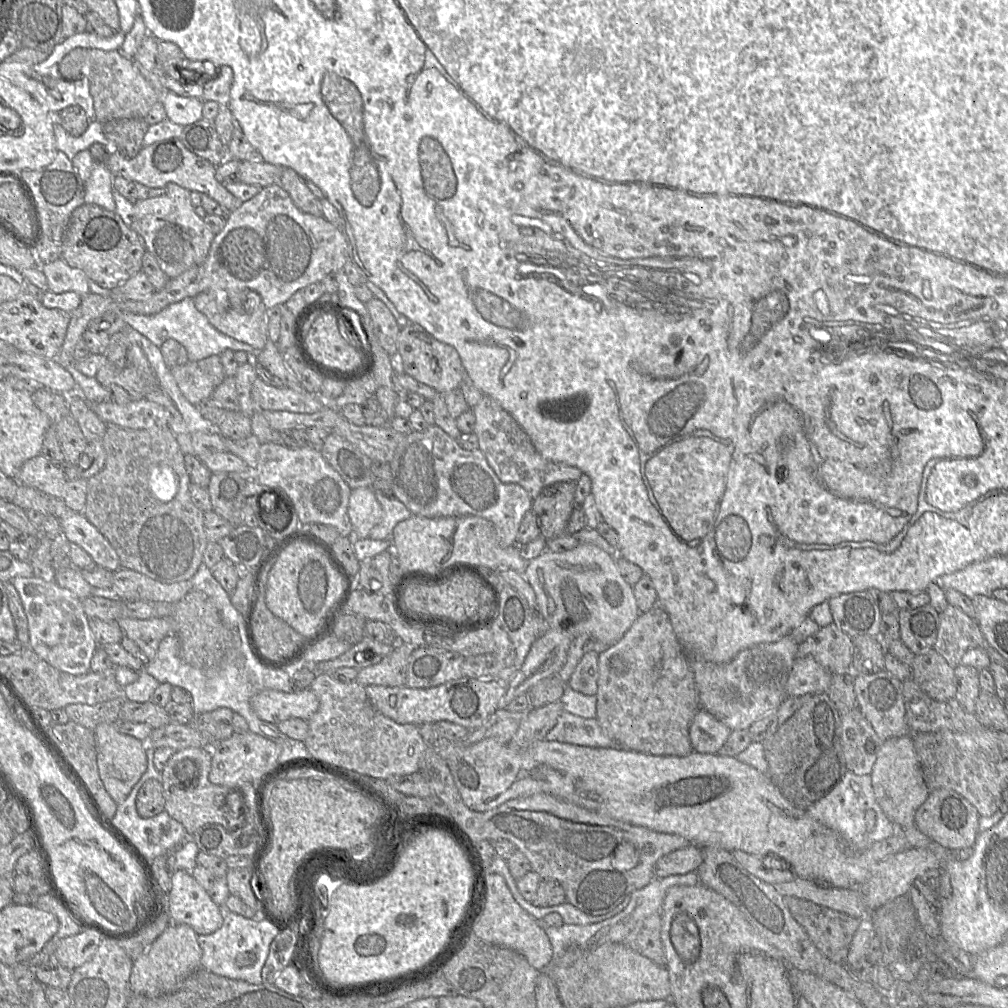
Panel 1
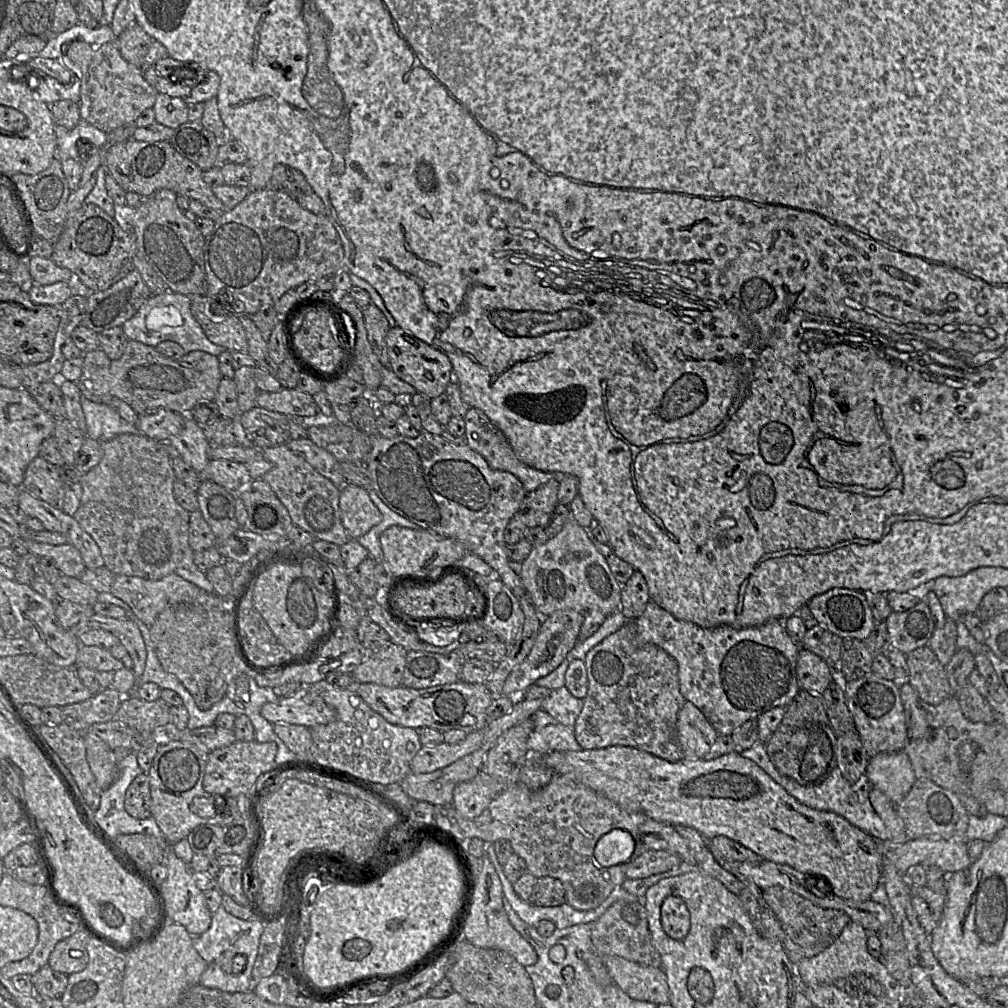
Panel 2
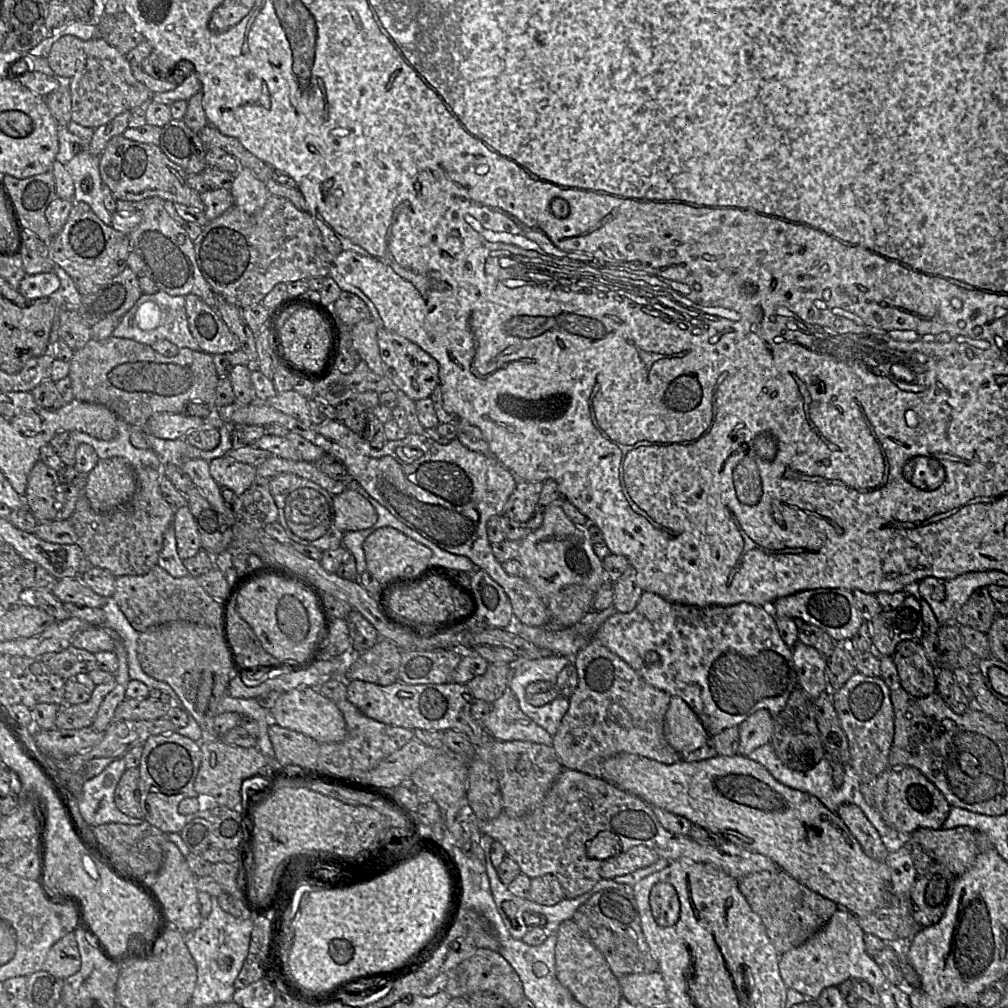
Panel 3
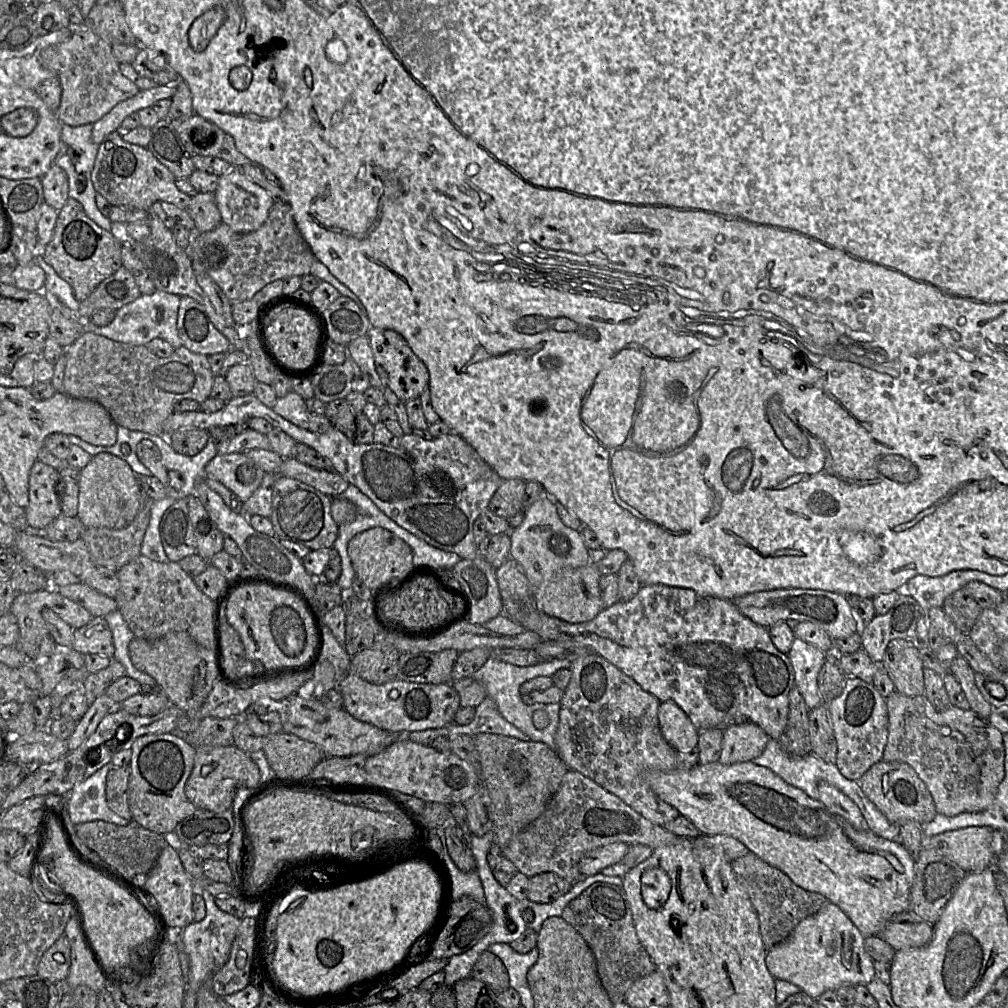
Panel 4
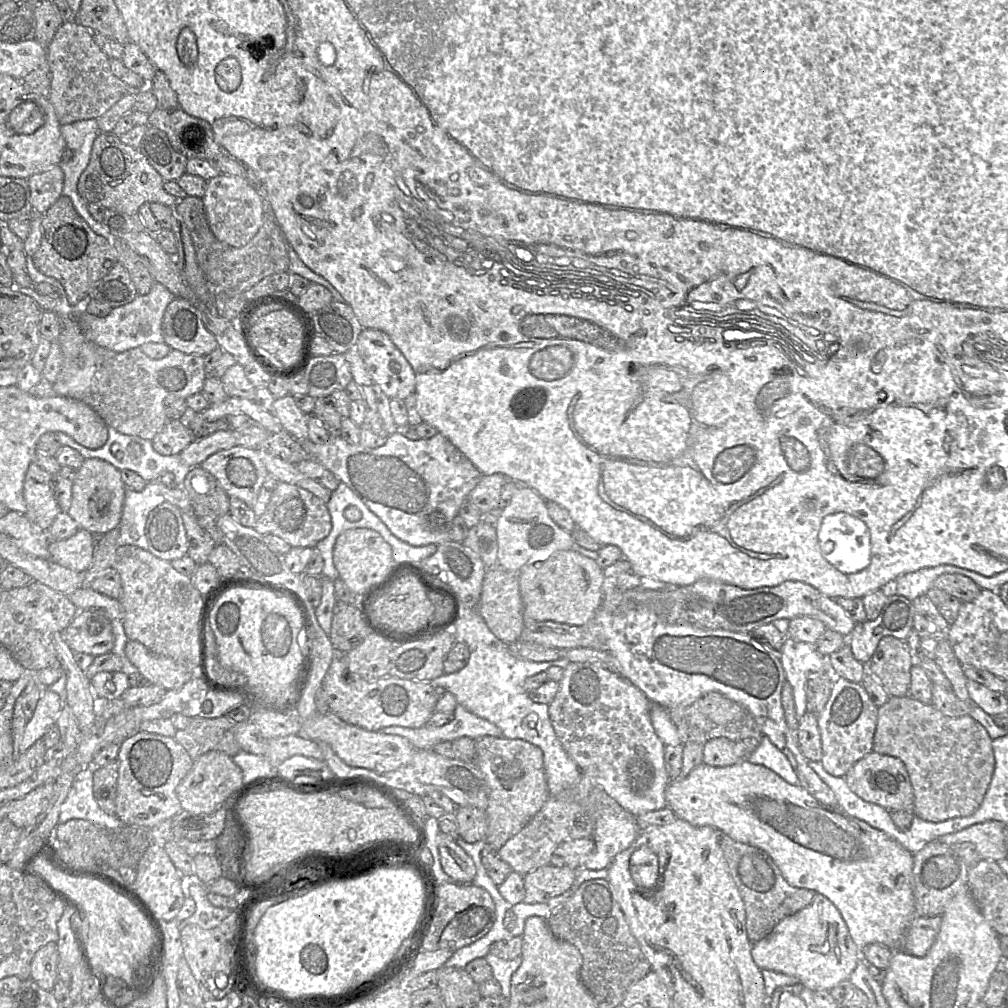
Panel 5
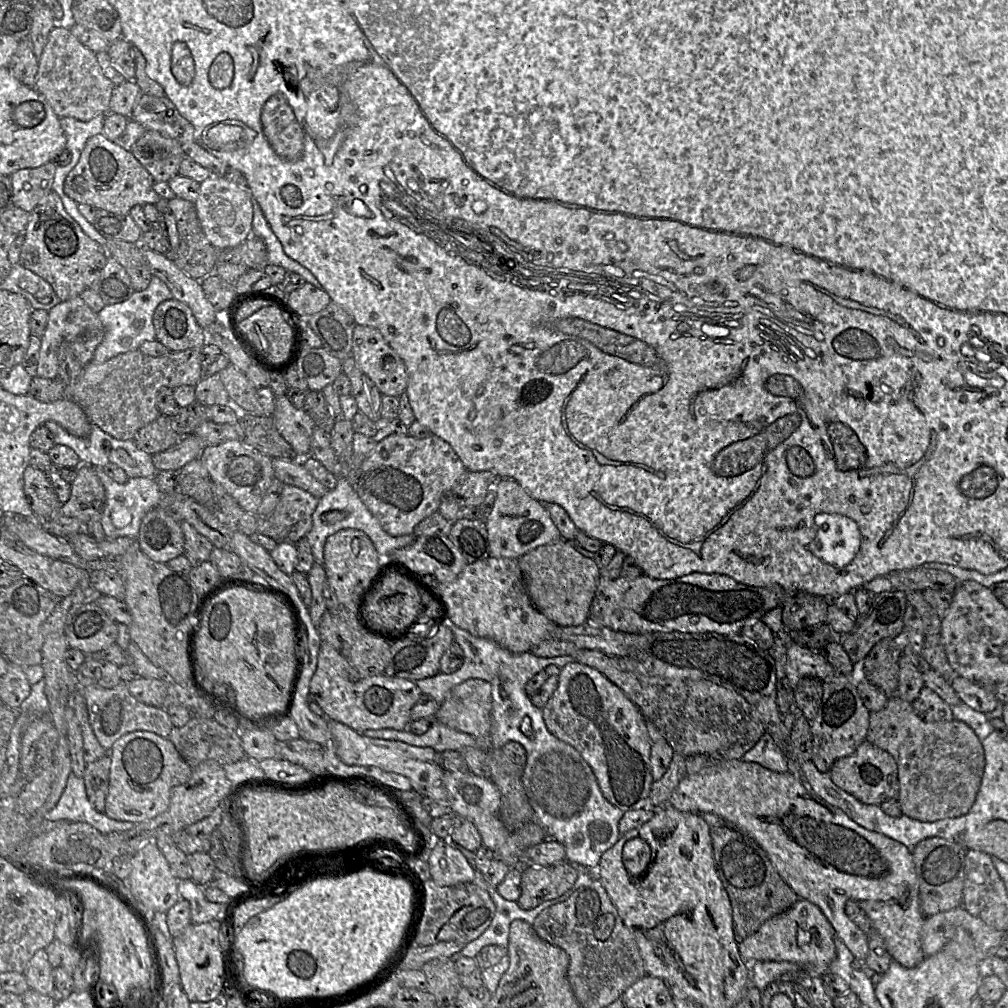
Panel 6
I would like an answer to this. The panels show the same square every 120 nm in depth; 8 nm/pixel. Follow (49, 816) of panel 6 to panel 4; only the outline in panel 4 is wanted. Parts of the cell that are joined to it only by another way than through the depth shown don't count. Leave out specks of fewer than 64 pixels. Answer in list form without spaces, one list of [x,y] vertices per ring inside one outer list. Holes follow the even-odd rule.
[[[109,762],[85,780],[73,786],[66,796],[68,816],[73,824],[103,820],[125,826],[130,822],[114,813],[106,802],[106,776],[114,767]]]

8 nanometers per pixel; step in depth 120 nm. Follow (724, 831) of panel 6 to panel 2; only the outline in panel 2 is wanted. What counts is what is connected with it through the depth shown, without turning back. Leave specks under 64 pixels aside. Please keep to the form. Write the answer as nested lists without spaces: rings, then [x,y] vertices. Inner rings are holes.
[[[781,886],[762,889],[762,898],[781,923],[785,933],[782,943],[784,951],[793,964],[811,958],[829,947],[850,921],[844,911],[817,907],[809,900]]]

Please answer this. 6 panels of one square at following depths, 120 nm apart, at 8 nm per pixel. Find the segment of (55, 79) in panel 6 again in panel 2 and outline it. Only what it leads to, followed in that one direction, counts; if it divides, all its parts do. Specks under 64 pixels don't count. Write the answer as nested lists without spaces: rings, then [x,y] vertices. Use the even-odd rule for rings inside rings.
[[[83,40],[64,43],[61,48],[63,64],[80,79],[80,117],[99,130],[109,133],[135,120],[148,108],[153,108],[158,92],[143,77],[143,69],[126,61],[114,41],[92,46]]]

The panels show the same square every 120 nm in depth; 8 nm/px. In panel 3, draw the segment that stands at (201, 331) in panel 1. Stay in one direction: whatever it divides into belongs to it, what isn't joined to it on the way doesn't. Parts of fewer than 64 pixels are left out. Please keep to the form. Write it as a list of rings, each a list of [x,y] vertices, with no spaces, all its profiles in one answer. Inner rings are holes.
[[[158,291],[152,295],[143,294],[134,306],[120,319],[112,336],[131,339],[150,346],[157,341],[168,340],[179,349],[189,348],[194,351],[201,351],[196,339],[189,330],[185,296],[171,296],[163,291]]]

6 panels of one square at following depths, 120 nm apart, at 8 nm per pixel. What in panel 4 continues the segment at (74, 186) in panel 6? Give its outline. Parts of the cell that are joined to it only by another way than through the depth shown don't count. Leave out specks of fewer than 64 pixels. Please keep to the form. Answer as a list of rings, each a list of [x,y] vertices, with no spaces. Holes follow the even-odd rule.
[[[114,131],[98,145],[91,181],[94,189],[112,206],[149,211],[155,202],[167,202],[187,209],[191,196],[176,187],[172,172],[146,148],[126,142]]]

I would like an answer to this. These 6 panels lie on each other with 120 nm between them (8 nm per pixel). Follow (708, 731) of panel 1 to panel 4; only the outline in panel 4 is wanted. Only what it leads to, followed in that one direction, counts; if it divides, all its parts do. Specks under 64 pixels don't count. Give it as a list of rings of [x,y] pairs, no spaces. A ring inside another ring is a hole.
[[[675,702],[660,703],[658,721],[662,736],[676,752],[688,752],[697,746],[699,732]]]

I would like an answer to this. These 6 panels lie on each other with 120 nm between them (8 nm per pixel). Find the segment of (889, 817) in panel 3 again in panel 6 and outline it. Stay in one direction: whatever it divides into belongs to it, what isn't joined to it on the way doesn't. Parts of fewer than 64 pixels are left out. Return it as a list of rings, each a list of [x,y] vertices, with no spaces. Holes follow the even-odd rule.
[[[864,741],[852,755],[838,759],[833,764],[828,774],[832,782],[837,787],[844,790],[864,804],[880,805],[886,800],[897,799],[899,792],[899,783],[897,764],[895,760],[889,753],[873,746],[867,741]]]

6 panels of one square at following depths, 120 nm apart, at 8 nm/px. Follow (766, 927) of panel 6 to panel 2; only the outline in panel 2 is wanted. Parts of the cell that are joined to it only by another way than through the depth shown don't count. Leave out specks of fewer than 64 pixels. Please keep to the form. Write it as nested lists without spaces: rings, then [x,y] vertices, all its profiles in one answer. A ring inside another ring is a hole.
[[[849,921],[834,942],[819,954],[805,958],[795,964],[796,973],[802,986],[837,983],[854,972],[863,972],[867,976],[875,978],[882,984],[885,997],[891,1002],[899,1002],[903,994],[903,986],[891,976],[886,967],[872,957],[867,950],[868,931],[860,924]]]

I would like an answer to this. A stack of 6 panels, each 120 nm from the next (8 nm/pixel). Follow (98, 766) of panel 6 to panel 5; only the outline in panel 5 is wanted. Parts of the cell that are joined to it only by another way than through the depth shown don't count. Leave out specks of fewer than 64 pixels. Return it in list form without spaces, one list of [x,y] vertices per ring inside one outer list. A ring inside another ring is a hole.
[[[113,760],[93,771],[93,795],[102,811],[116,816],[115,797],[118,778],[118,760]]]

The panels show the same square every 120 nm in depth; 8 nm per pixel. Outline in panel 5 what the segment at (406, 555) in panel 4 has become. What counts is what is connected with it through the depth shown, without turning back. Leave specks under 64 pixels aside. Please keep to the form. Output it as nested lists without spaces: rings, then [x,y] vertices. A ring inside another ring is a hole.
[[[357,528],[342,532],[335,541],[333,563],[339,579],[355,595],[362,597],[374,585],[389,579],[400,562],[394,562],[391,546],[372,529]]]

